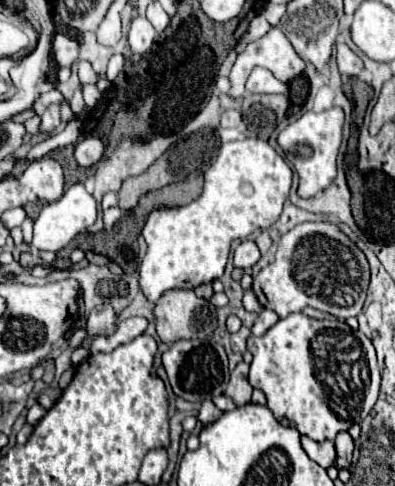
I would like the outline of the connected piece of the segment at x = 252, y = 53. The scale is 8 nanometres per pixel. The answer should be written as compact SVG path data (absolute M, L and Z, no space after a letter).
M273 27L261 39L247 43L245 51L237 55L237 61L229 75L229 81L231 81L229 95L231 97L245 95L247 75L257 65L269 69L283 83L297 79L305 69L305 61L299 55L291 55L291 43L287 41L285 33Z

